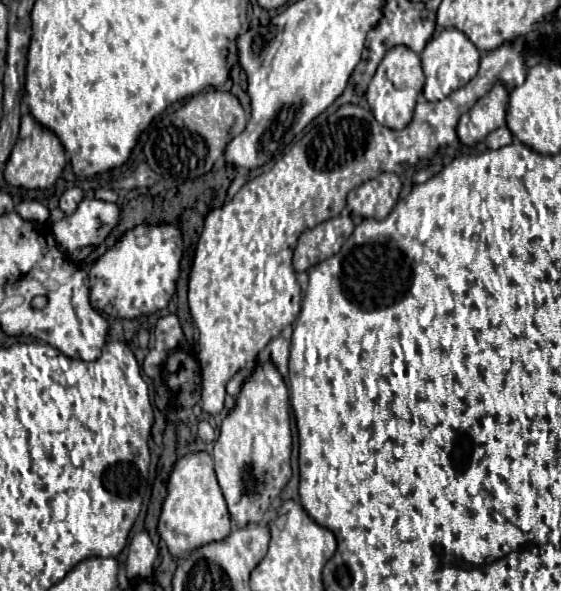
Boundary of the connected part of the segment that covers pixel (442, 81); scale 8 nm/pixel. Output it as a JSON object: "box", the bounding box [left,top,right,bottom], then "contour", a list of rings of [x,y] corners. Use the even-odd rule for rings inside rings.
{"box":[422,29,480,101],"contour":[[[442,29],[438,35],[434,35],[428,45],[422,51],[422,69],[426,75],[424,85],[424,97],[428,101],[440,101],[448,97],[452,91],[464,87],[476,73],[480,63],[480,53],[474,47],[474,43],[458,29]]]}

